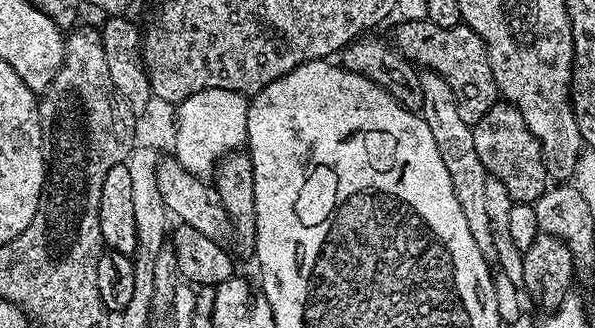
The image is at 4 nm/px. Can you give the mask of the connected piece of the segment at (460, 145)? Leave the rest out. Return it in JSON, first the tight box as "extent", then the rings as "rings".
{"extent":[419,71,495,258],"rings":[[[423,71],[419,78],[421,80],[421,91],[424,93],[422,109],[420,111],[432,136],[435,137],[436,148],[443,157],[444,168],[452,179],[453,192],[456,200],[460,203],[461,212],[467,220],[468,229],[471,231],[476,246],[487,258],[493,257],[495,245],[492,244],[491,224],[488,221],[488,211],[485,208],[485,184],[488,180],[483,162],[476,153],[475,136],[473,127],[460,116],[458,101],[451,86],[443,77],[434,71]]]}

